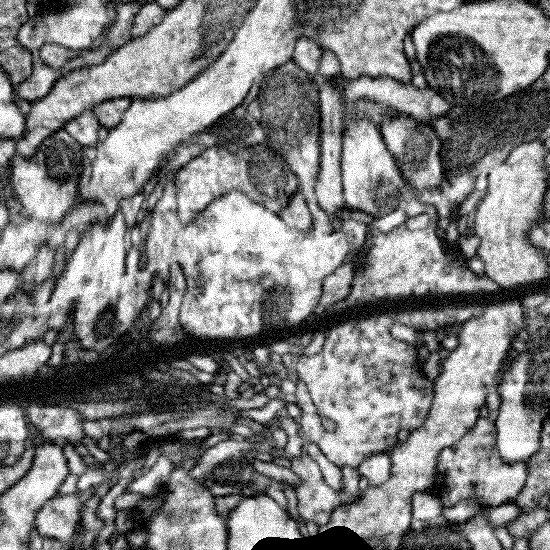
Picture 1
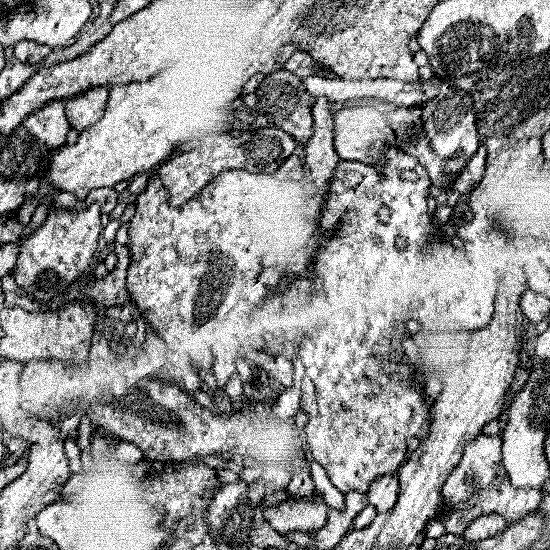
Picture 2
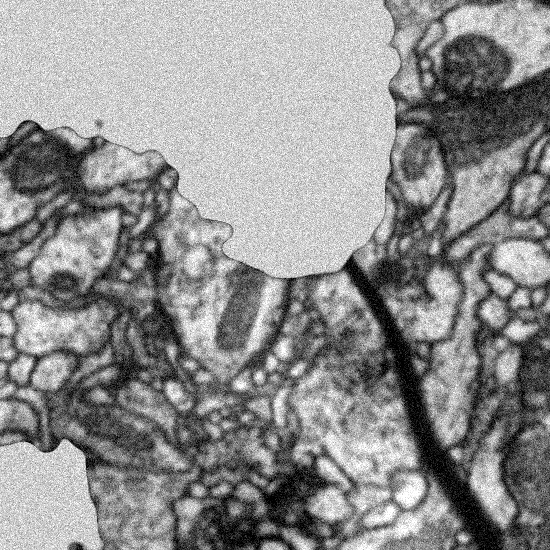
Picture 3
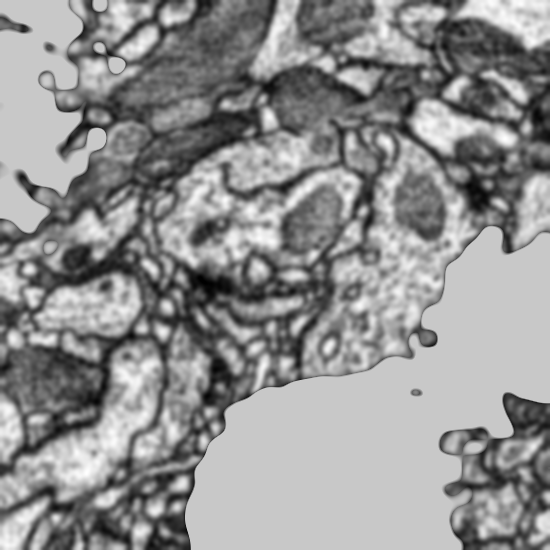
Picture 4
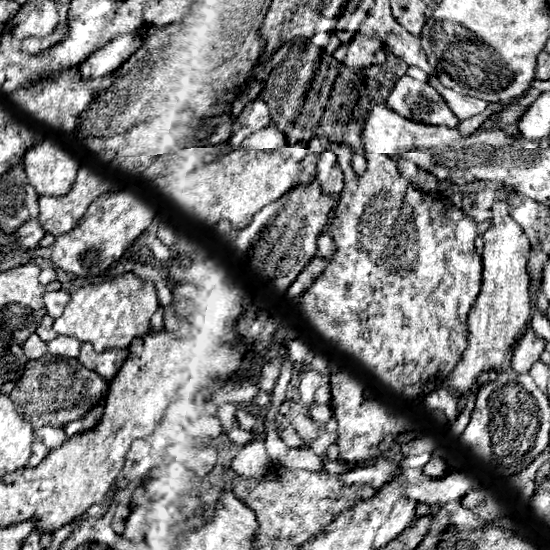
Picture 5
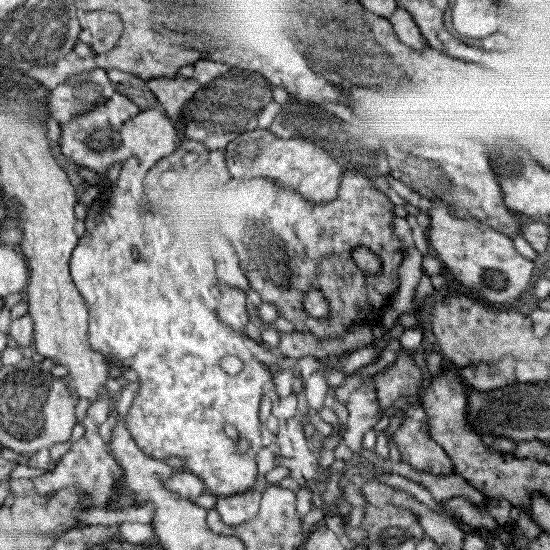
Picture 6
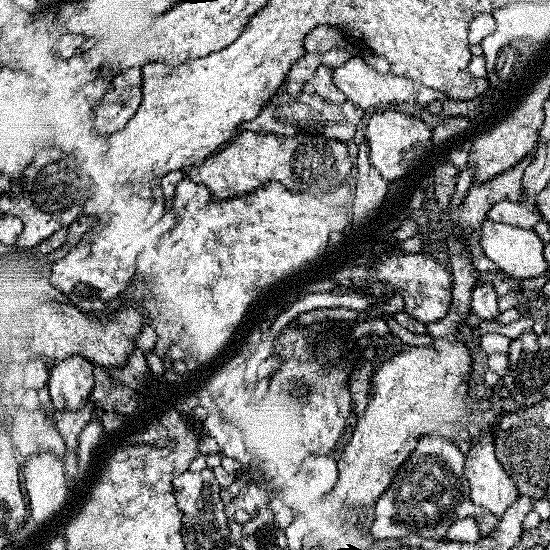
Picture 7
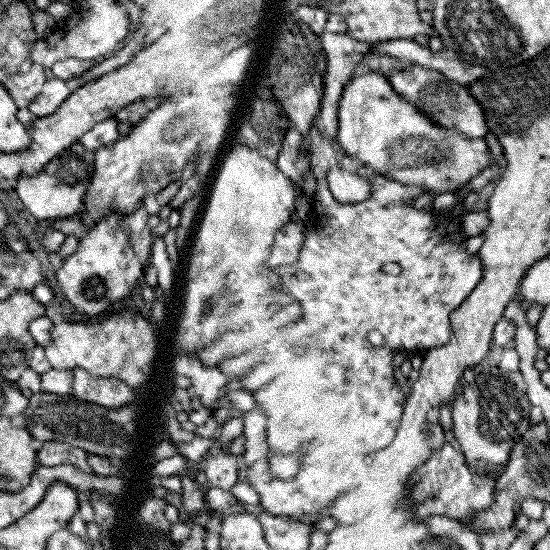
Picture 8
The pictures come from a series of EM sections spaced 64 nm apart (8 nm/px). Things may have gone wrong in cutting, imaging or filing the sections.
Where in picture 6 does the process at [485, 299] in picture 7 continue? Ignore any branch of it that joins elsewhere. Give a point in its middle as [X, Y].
[21, 329]

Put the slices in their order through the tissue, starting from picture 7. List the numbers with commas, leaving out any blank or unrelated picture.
7, 3, 2, 1, 8, 6, 4, 5

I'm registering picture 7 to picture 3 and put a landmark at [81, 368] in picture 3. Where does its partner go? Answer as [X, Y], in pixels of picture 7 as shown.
[105, 385]

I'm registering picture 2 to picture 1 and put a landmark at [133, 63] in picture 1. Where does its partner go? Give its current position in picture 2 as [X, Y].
[112, 54]

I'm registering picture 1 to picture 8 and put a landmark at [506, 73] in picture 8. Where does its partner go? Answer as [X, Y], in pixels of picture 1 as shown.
[480, 111]

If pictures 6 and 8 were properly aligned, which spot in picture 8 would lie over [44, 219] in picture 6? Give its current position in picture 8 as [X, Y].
[526, 226]

